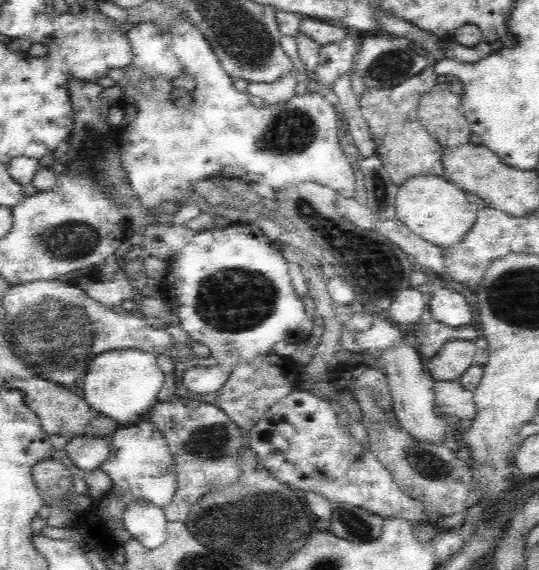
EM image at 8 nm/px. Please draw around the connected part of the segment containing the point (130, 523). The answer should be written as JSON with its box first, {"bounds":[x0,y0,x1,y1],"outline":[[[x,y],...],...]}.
{"bounds":[123,498,167,549],"outline":[[[143,498],[127,503],[123,511],[123,525],[133,539],[147,549],[157,549],[167,536],[164,510]]]}

